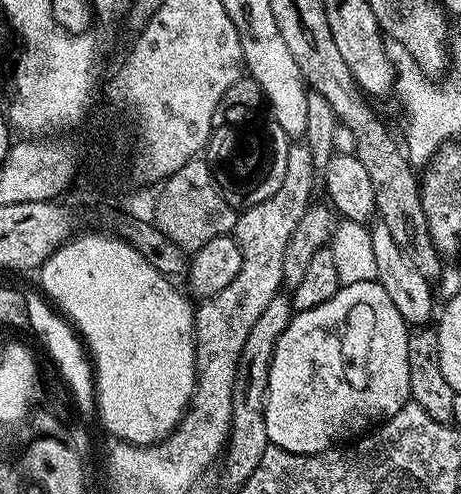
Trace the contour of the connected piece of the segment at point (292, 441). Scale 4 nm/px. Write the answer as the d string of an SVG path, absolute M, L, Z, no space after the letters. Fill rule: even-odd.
M378 281L359 282L349 286L341 285L340 290L334 292L334 296L330 296L330 300L326 300L326 304L318 304L318 308L295 311L290 324L286 326L286 332L278 338L278 344L274 348L274 356L270 364L268 391L264 397L266 436L269 443L295 454L322 454L325 450L333 449L337 444L344 444L340 442L346 441L345 443L347 443L349 440L361 437L365 432L371 431L396 415L412 397L410 392L410 360L406 360L409 333L408 323L398 312L398 308L394 308L394 300L390 300L390 296L386 296L386 288L382 288L382 284Z

